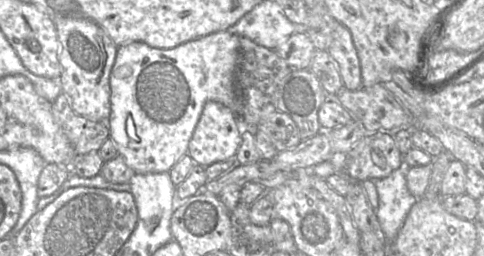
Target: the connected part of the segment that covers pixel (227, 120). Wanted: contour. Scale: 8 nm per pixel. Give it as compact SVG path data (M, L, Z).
M208 101L189 141L188 154L195 164L207 167L234 158L241 141L237 115L219 102Z

